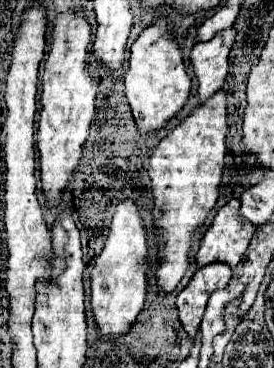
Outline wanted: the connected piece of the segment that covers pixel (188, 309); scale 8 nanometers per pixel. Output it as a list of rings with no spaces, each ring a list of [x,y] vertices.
[[[210,263],[198,269],[190,279],[190,283],[178,293],[176,307],[180,313],[182,327],[190,337],[194,337],[198,331],[210,293],[228,285],[230,279],[232,279],[232,269],[228,269],[224,263]]]

